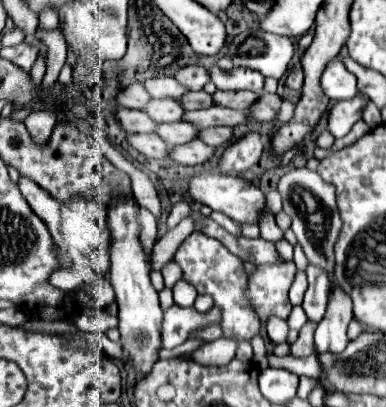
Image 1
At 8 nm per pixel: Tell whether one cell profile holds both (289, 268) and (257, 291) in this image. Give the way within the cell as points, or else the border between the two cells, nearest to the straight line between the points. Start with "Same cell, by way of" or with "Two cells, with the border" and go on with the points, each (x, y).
Same cell, by way of (252, 285)

